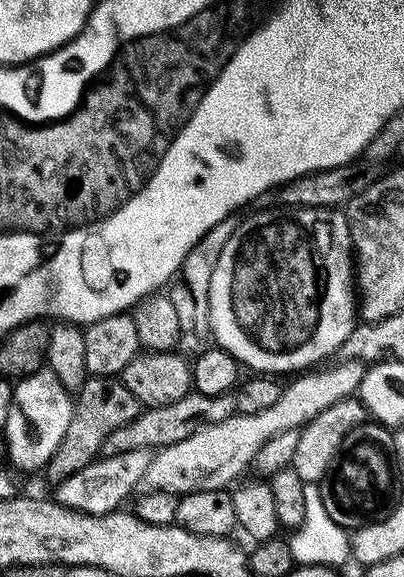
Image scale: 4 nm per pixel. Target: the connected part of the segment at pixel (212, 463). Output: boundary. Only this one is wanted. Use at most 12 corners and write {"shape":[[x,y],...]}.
{"shape":[[366,365],[296,375],[259,414],[154,451],[144,483],[228,489],[259,446],[356,393]]}

